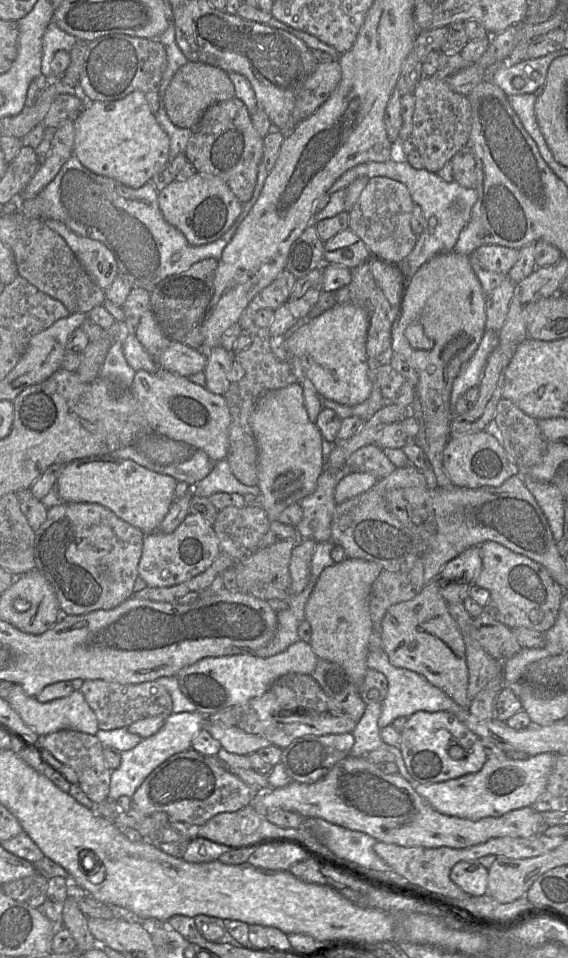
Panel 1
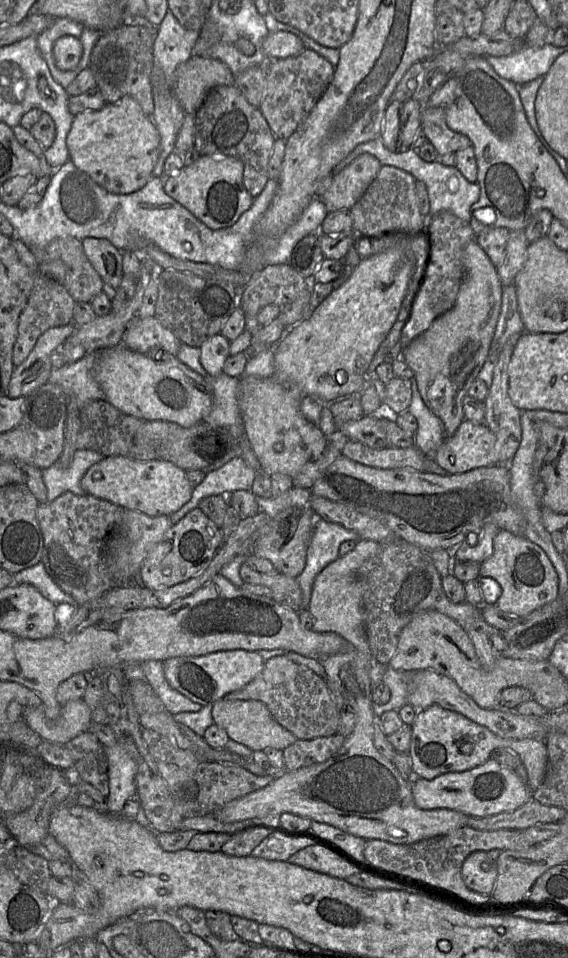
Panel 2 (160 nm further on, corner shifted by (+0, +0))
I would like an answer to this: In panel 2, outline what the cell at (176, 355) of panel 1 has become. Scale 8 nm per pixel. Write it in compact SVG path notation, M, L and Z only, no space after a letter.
M138 316L128 322L122 343L155 361L162 360L164 352L176 356L181 345L180 340L155 317L141 319Z

